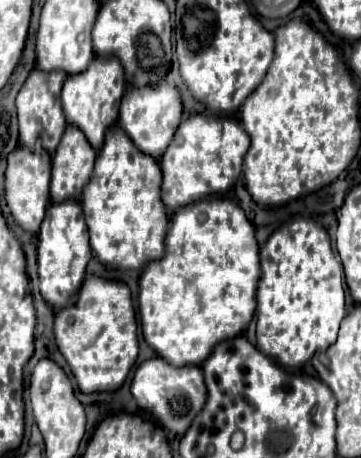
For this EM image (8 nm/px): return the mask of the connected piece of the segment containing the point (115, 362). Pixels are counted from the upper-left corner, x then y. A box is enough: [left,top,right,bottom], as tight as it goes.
[54,276,138,392]

